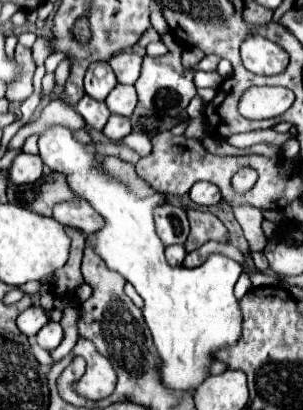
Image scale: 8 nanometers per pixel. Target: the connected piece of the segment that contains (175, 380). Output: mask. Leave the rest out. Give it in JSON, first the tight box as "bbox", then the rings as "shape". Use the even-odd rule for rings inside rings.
{"bbox":[39,126,243,390],"shape":[[[51,126],[45,130],[39,156],[49,170],[63,174],[71,192],[85,200],[105,220],[101,230],[87,236],[87,244],[111,270],[131,282],[143,298],[143,316],[163,360],[163,382],[175,390],[195,390],[209,376],[211,354],[217,348],[231,346],[239,340],[241,312],[237,308],[237,298],[233,296],[233,286],[243,268],[223,254],[211,254],[197,268],[169,266],[163,254],[165,246],[153,224],[153,210],[163,204],[163,196],[139,198],[117,176],[109,174],[103,168],[97,150],[75,140],[69,128]]]}

